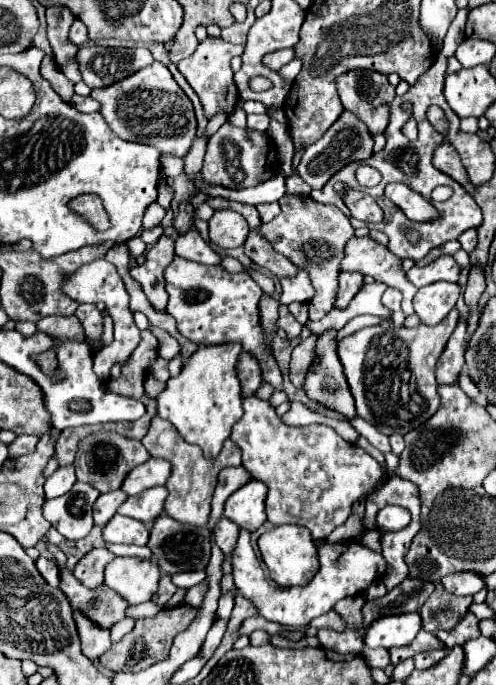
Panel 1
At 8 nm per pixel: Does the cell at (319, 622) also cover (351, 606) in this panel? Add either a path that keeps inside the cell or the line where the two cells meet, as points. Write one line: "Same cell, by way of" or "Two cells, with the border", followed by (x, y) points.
Two cells, with the border (334, 608), (335, 612), (338, 612), (341, 615), (341, 618), (345, 621), (345, 624), (347, 624), (348, 628)

